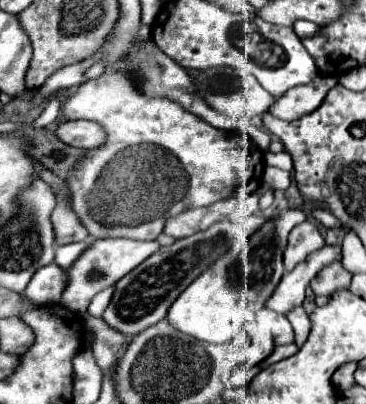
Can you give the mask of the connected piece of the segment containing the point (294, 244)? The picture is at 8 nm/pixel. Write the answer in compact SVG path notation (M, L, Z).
M305 220L303 224L295 226L289 234L289 244L285 250L285 260L283 260L285 268L293 270L299 262L303 262L303 258L307 258L307 254L321 250L323 246L325 246L325 238L317 230L317 226Z

